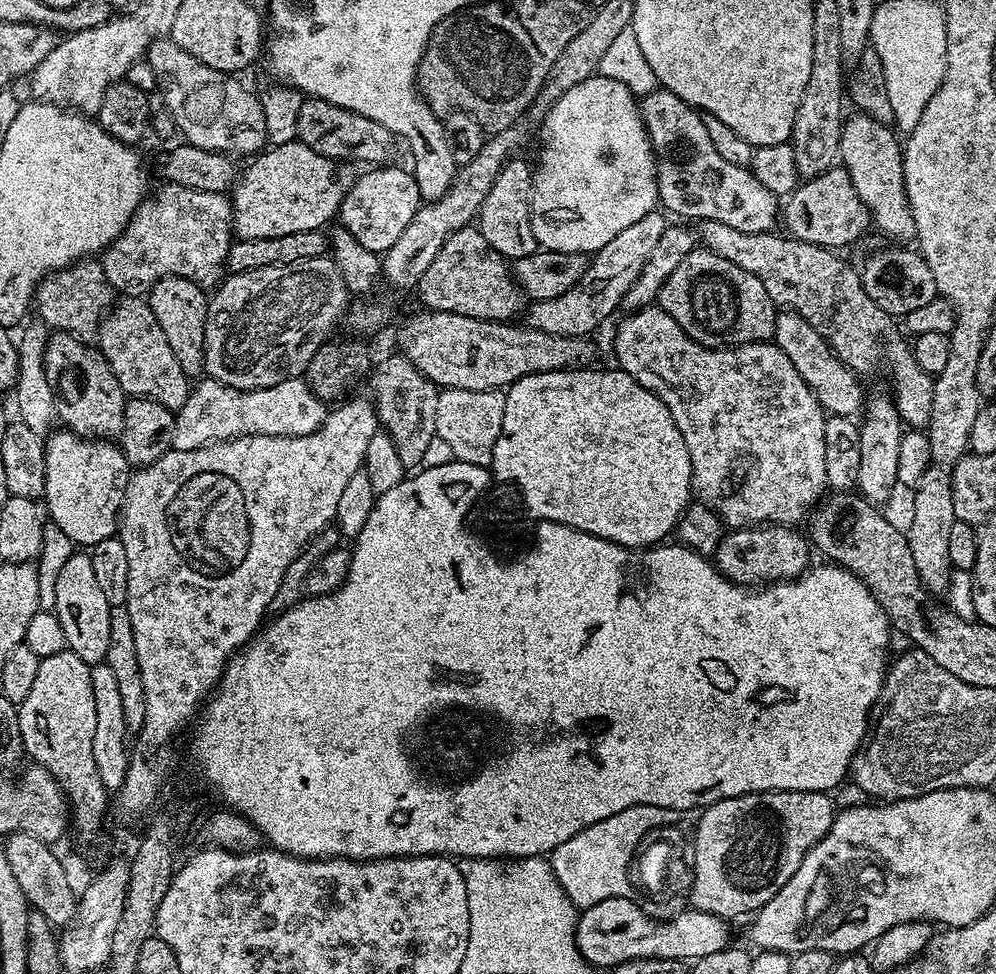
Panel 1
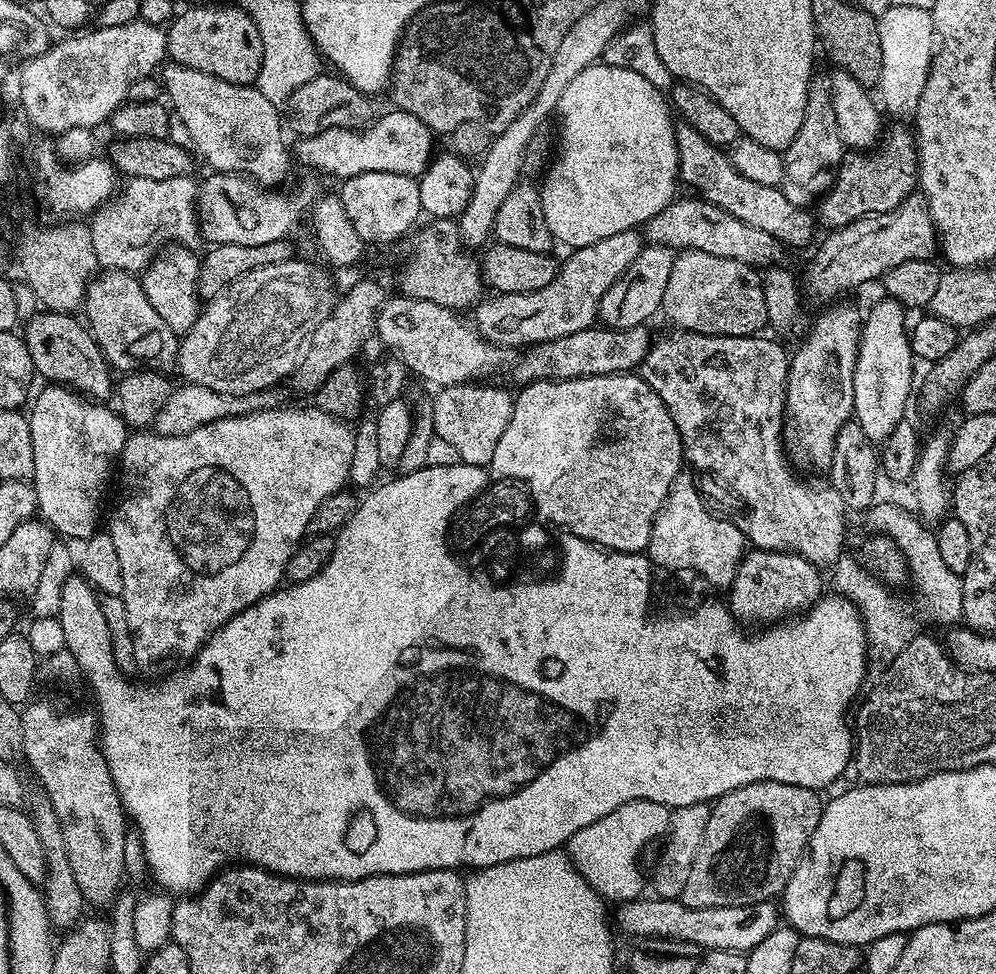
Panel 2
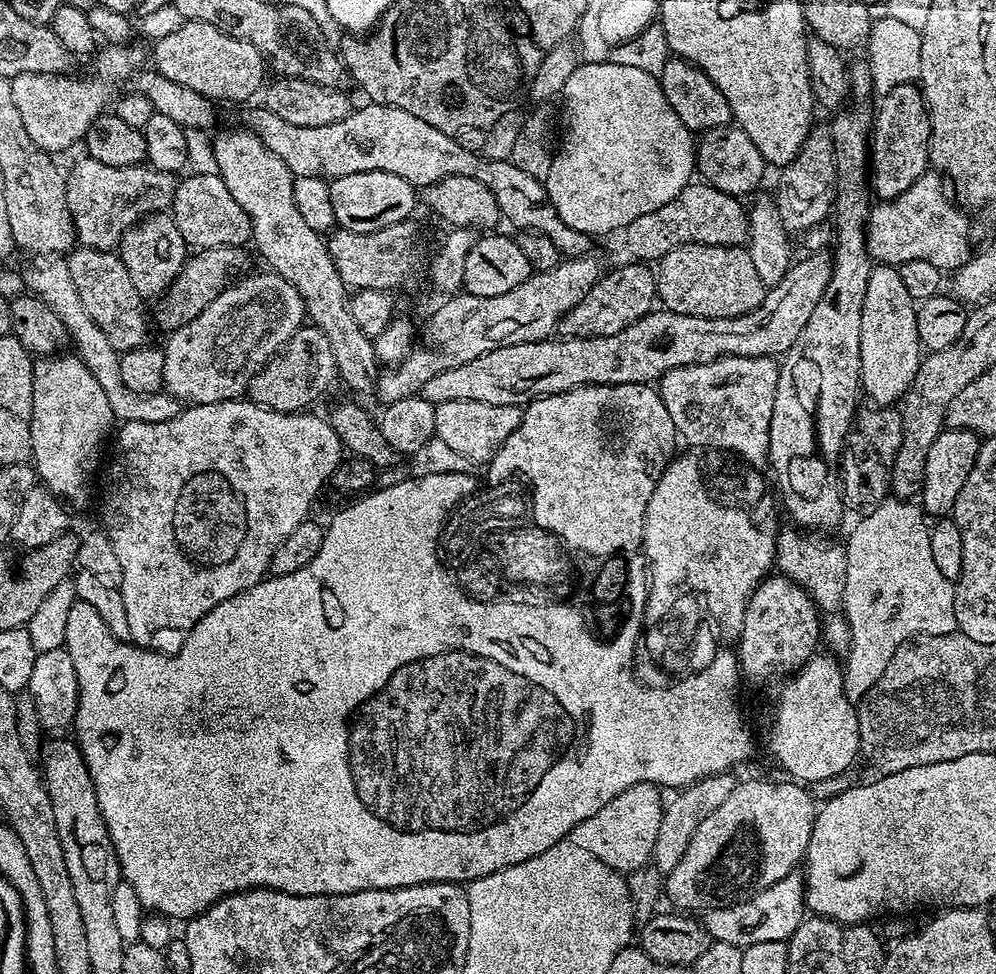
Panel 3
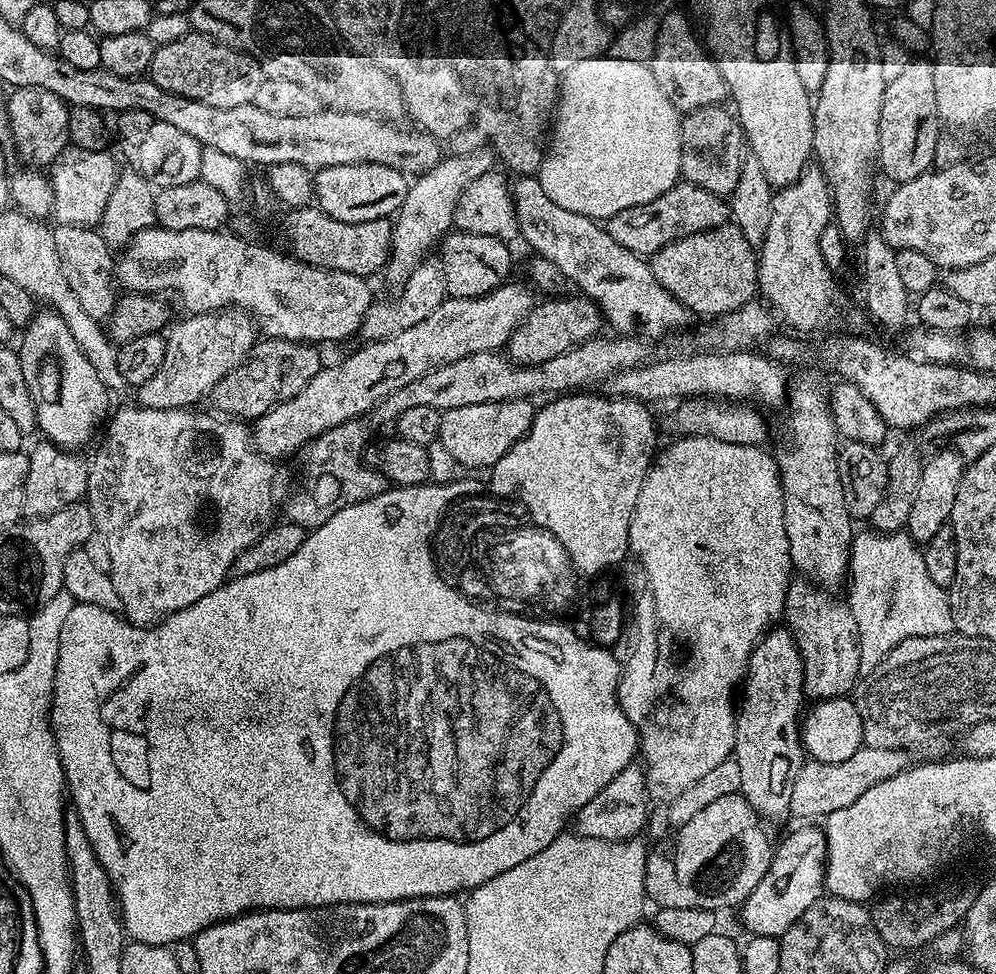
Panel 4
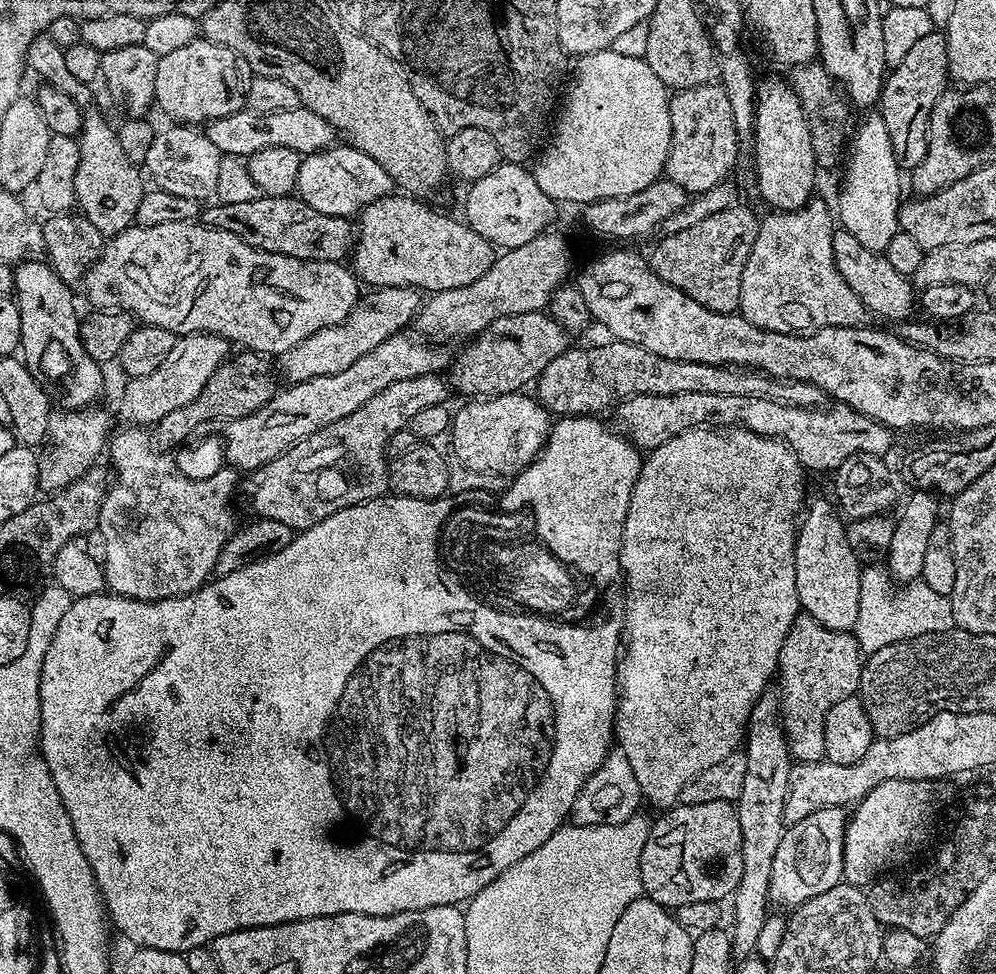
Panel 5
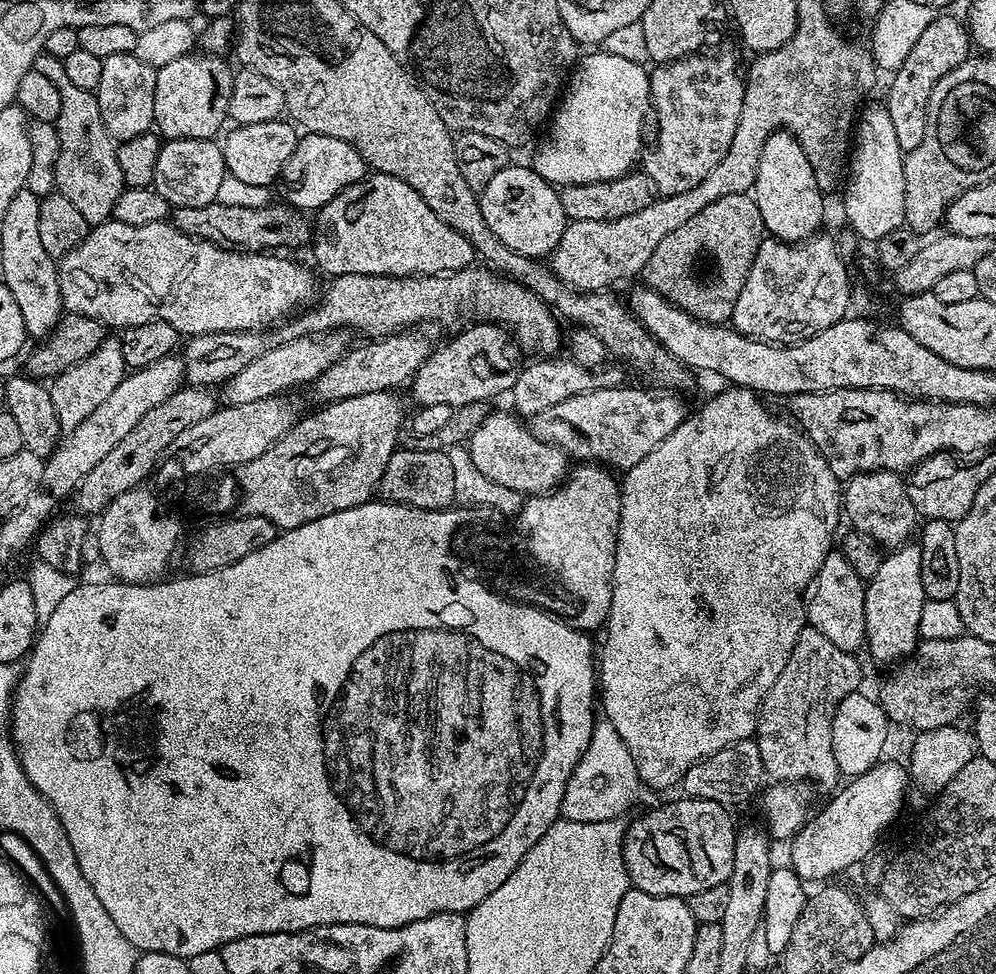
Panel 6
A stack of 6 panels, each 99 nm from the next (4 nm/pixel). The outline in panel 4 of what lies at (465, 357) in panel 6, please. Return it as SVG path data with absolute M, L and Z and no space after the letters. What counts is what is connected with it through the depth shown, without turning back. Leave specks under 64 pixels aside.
M583 294L565 295L563 298L544 298L533 307L527 318L508 339L506 355L513 364L541 364L566 354L572 348L593 339L602 325L600 307Z

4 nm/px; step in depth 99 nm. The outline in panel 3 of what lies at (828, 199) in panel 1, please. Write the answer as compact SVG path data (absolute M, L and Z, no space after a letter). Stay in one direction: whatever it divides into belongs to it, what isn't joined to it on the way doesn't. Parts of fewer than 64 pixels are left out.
M915 83L894 86L894 90L883 93L879 100L880 109L875 109L870 129L870 188L880 200L892 200L898 194L910 190L910 186L914 186L914 182L918 182L918 178L929 171L928 147L932 141L932 131L924 93Z

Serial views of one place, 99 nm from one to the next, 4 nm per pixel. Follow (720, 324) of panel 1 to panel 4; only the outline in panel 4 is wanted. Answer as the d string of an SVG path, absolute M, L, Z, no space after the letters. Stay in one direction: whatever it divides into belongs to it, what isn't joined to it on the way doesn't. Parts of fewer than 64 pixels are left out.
M726 223L718 226L714 230L705 232L695 232L686 238L678 238L662 250L658 250L650 257L652 273L658 283L678 302L682 302L688 307L688 311L700 318L715 318L725 316L728 312L733 312L748 304L757 295L758 285L756 283L756 270L758 267L758 252L753 244L746 240L746 234L738 230L734 223Z

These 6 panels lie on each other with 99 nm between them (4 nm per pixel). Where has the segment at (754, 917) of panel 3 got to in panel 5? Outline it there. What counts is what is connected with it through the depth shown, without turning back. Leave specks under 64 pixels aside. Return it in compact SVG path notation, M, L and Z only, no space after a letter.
M844 808L818 810L802 822L785 827L782 842L778 842L778 851L774 853L774 867L770 870L768 899L773 905L781 904L786 910L792 910L807 899L815 898L841 883L845 827Z

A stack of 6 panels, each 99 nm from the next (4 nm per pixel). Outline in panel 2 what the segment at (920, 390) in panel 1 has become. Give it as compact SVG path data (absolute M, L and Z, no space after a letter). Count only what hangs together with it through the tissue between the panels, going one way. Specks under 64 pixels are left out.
M699 198L692 200L673 199L661 212L654 214L642 232L647 243L652 246L663 246L673 250L702 250L706 254L714 254L718 258L734 258L734 262L742 262L753 266L772 266L782 253L782 246L766 230L757 230L754 226L742 222L742 218L734 218L717 204L711 204Z

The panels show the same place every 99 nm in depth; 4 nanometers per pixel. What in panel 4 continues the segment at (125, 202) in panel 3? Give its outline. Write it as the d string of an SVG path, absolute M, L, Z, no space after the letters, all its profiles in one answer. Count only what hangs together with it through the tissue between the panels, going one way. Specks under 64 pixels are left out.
M69 146L52 161L50 179L54 190L54 216L59 223L83 228L99 225L106 202L110 202L110 194L114 194L118 175L118 167L110 153Z

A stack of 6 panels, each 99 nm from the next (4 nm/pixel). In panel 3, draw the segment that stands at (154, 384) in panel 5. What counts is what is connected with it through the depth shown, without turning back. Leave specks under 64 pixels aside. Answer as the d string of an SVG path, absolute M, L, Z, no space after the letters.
M263 271L257 276L245 275L237 279L222 294L218 294L218 298L214 298L214 302L210 302L210 306L206 306L206 310L198 314L198 318L186 322L186 326L174 330L167 337L168 344L163 345L162 378L163 391L169 396L192 404L241 399L247 393L248 383L254 378L254 374L258 374L258 370L268 365L269 360L287 344L298 329L305 327L305 307L298 290L276 272Z

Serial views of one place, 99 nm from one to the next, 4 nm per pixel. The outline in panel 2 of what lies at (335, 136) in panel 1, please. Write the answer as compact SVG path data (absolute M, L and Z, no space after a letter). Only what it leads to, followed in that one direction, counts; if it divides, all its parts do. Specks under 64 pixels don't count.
M321 74L310 78L306 86L298 86L294 94L288 99L286 105L286 124L293 128L297 137L317 136L324 130L334 130L335 128L351 128L359 130L368 127L374 119L372 104L365 93L360 92L353 84L349 84L343 76L339 74Z

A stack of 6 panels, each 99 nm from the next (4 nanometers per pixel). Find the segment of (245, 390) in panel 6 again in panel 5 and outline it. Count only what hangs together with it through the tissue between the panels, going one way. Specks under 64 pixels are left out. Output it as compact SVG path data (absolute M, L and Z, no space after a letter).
M378 288L369 291L363 298L357 300L350 314L340 324L329 328L320 328L310 338L298 342L290 350L278 357L280 372L288 384L306 382L315 376L326 374L342 374L349 366L354 366L362 354L370 354L382 342L392 336L399 336L404 328L413 323L416 313L422 307L422 296L415 288Z

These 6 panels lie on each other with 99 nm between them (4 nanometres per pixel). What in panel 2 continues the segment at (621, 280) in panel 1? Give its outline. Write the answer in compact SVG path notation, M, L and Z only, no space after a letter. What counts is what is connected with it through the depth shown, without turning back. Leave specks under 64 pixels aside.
M631 228L622 230L622 234L610 234L610 238L602 238L590 246L569 251L568 261L565 264L563 261L550 286L542 286L542 290L533 292L501 292L493 295L493 300L481 299L474 309L474 327L491 344L509 350L523 350L593 327L598 320L602 294L614 286L630 262L638 258L645 244L645 237Z

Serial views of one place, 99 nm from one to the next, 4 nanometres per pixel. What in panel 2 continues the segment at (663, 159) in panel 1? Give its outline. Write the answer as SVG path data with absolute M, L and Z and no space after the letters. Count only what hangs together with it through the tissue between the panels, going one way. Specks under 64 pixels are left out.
M683 122L677 123L676 146L678 148L679 179L688 188L693 188L695 195L701 200L717 204L722 210L734 214L734 218L742 218L749 226L757 230L766 230L781 246L788 248L804 248L812 239L815 241L818 220L811 216L808 208L794 206L794 202L786 199L786 194L774 186L761 186L758 182L750 182L750 178L740 175L727 155L724 156L719 147L708 143L694 126Z

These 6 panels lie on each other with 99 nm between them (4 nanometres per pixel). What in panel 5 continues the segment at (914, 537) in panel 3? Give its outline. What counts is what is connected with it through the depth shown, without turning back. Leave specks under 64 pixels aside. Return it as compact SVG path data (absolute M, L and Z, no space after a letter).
M868 566L861 571L862 598L858 602L858 622L854 629L860 651L871 654L878 647L876 628L900 628L899 635L904 638L950 632L956 628L956 619L952 613L949 597L930 590L923 582L913 582L900 587L888 574L887 567Z

